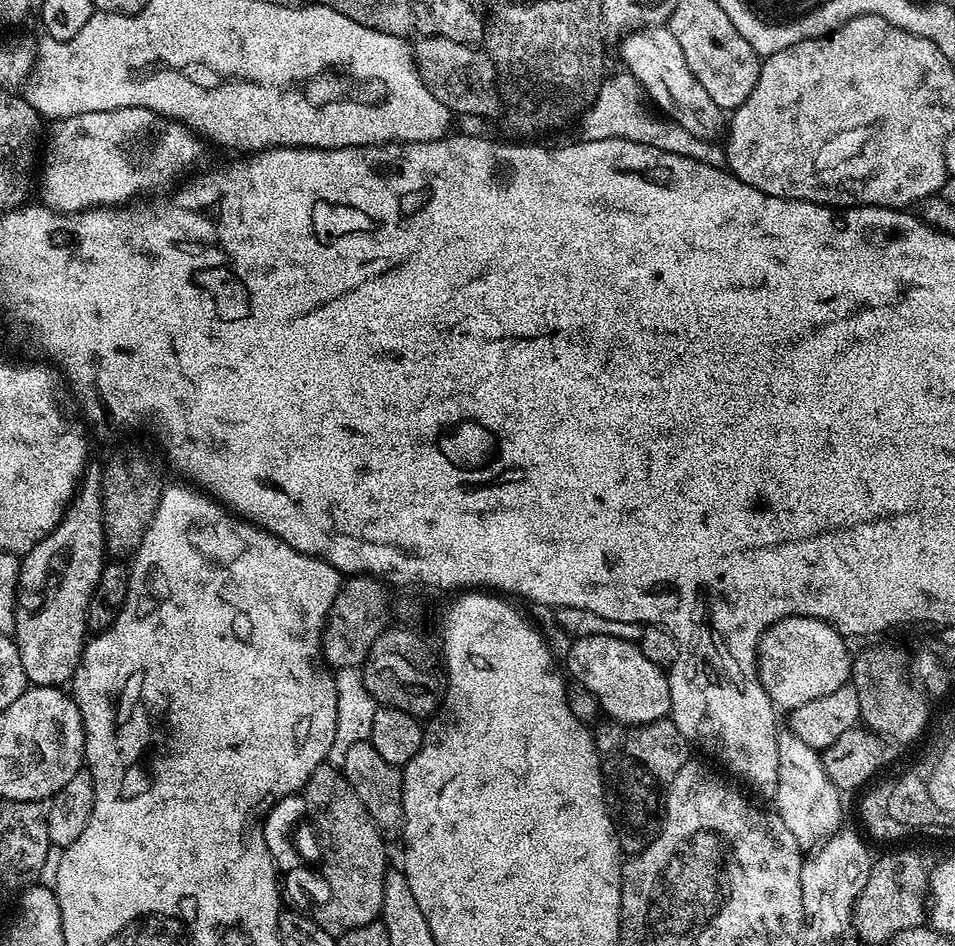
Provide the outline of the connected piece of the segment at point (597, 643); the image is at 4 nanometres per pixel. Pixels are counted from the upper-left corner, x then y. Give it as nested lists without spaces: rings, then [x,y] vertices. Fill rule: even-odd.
[[[614,634],[606,636],[582,636],[571,641],[572,649],[568,652],[568,668],[572,676],[588,692],[596,695],[596,700],[605,708],[607,715],[619,720],[625,726],[649,724],[655,720],[665,719],[671,713],[670,686],[665,669],[659,664],[650,662],[646,654],[642,654],[639,643],[623,640]]]

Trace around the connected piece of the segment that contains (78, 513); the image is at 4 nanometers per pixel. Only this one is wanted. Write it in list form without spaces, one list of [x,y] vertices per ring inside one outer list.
[[[85,475],[71,504],[65,508],[60,525],[23,553],[14,639],[22,654],[22,666],[26,666],[29,685],[67,685],[80,664],[90,632],[88,607],[106,563],[104,518],[101,477]]]

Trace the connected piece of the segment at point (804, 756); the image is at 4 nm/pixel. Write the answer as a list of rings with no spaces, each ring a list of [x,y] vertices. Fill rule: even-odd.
[[[781,729],[778,740],[778,782],[775,809],[802,850],[813,849],[841,829],[842,794],[826,774],[817,749],[807,746],[792,729]]]

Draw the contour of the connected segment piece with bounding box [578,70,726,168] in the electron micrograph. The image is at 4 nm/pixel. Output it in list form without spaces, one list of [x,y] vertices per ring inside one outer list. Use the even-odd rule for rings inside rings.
[[[621,70],[617,76],[609,75],[598,90],[596,100],[585,110],[578,121],[580,140],[629,140],[657,148],[670,154],[682,154],[686,158],[694,158],[698,162],[712,164],[715,168],[724,168],[726,152],[719,143],[703,140],[690,130],[686,130],[677,120],[661,114],[650,107],[641,84],[627,70]]]

